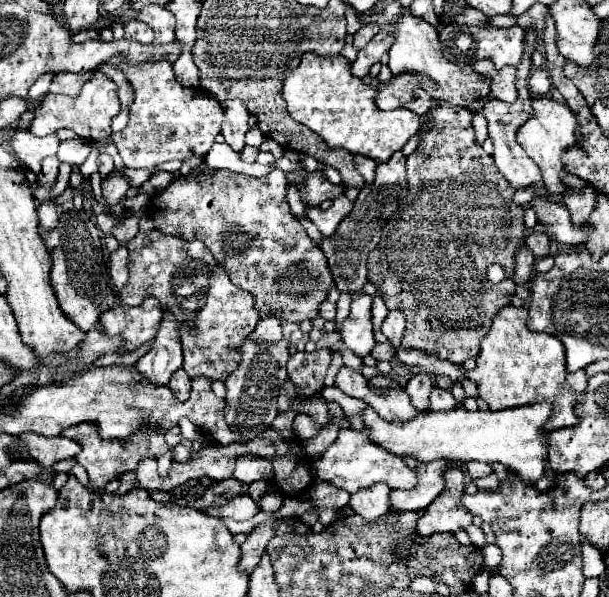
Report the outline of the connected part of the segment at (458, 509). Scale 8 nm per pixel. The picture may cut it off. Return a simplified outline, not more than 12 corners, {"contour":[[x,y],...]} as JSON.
{"contour":[[444,471],[444,491],[418,519],[418,535],[454,533],[472,523],[460,503],[464,473]]}

